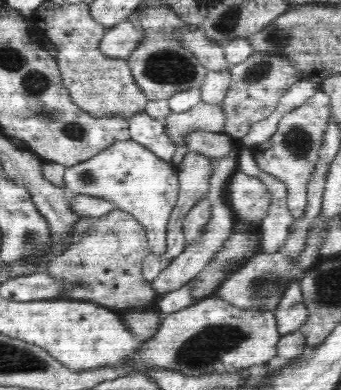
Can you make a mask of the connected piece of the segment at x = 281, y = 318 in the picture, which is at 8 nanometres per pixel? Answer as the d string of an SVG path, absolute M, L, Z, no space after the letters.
M291 281L287 285L274 313L281 336L296 332L301 326L305 326L309 313L304 303L300 281Z

